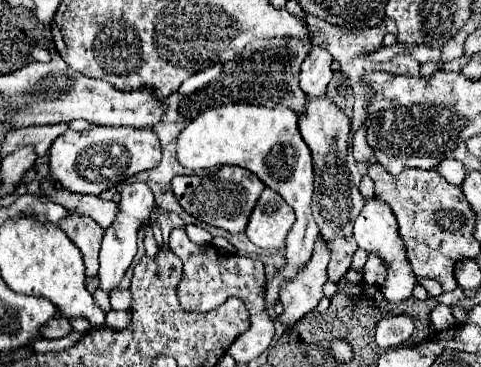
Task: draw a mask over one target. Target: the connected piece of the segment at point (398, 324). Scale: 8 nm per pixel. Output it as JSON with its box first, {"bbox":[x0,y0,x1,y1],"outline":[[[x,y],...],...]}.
{"bbox":[376,315,412,349],"outline":[[[406,315],[398,317],[384,317],[378,321],[376,327],[376,343],[382,349],[400,347],[412,335],[412,319]]]}

